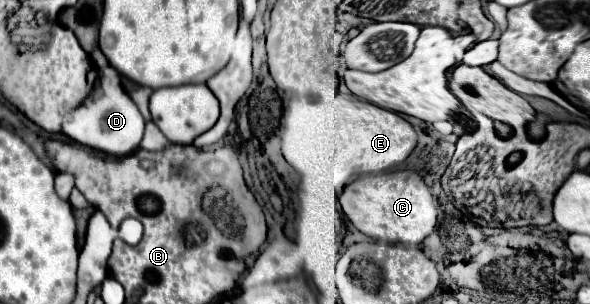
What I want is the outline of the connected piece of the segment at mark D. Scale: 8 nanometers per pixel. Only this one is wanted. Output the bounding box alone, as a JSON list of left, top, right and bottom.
[62,66,146,158]

